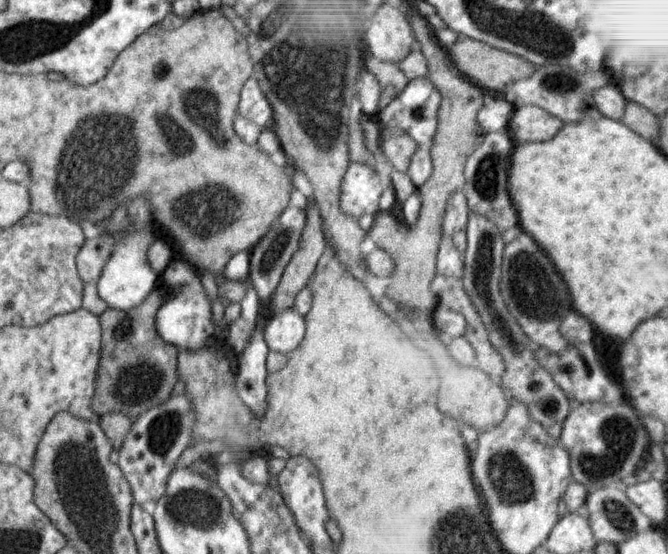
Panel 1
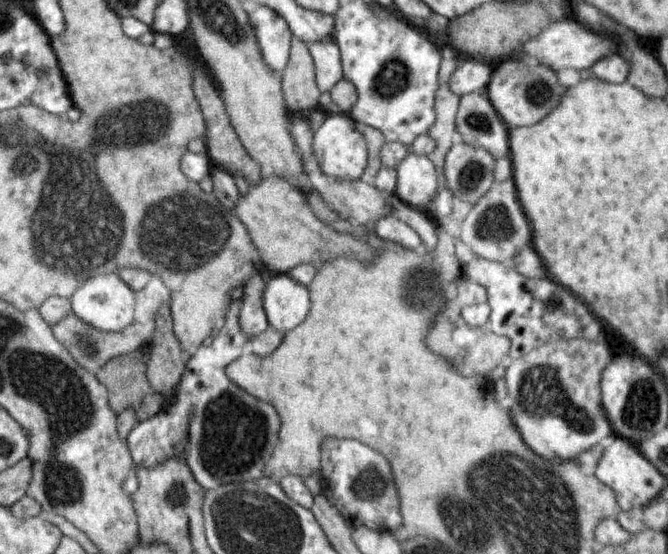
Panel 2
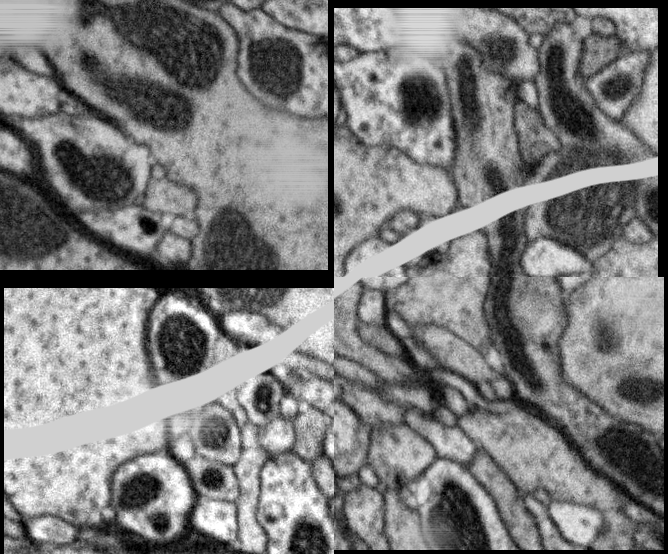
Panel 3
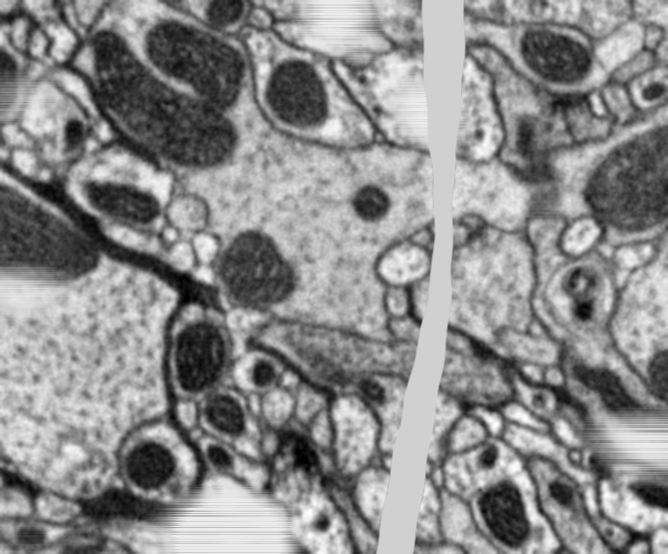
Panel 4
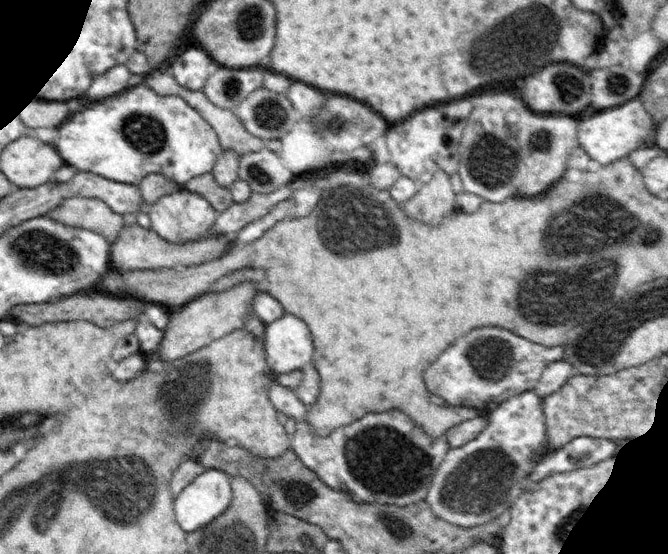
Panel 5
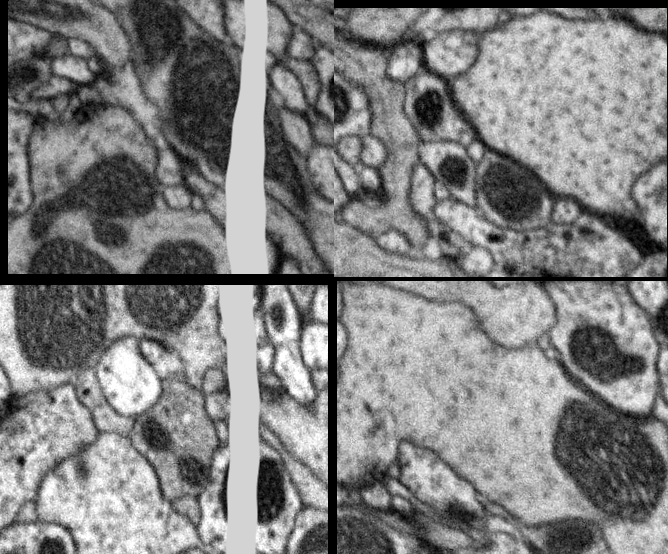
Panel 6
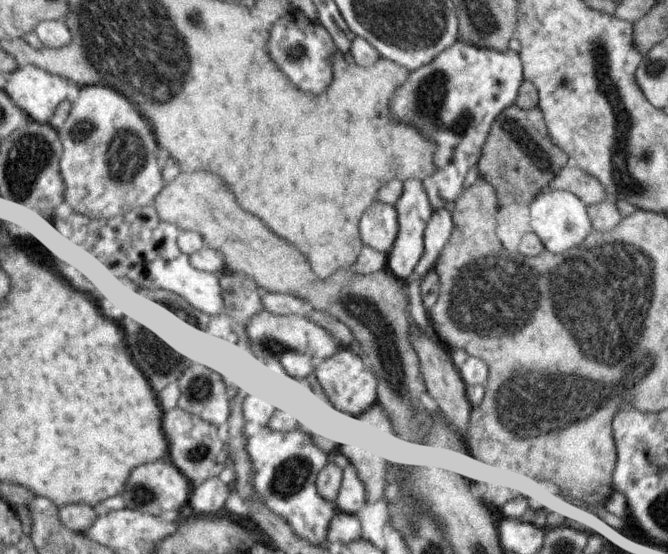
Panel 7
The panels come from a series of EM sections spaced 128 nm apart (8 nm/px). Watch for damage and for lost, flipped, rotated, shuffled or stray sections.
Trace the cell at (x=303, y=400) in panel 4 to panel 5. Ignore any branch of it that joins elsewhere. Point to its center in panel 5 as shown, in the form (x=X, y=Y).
(x=220, y=197)

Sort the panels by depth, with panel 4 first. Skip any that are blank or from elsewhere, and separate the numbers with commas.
4, 3, 5, 2, 7, 6, 1

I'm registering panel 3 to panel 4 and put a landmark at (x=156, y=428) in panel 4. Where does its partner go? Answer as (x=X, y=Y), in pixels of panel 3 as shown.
(x=144, y=453)

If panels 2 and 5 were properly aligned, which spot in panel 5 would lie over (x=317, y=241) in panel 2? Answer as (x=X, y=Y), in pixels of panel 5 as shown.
(x=260, y=287)

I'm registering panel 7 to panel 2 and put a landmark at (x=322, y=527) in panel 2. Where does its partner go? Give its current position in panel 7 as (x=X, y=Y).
(x=335, y=16)

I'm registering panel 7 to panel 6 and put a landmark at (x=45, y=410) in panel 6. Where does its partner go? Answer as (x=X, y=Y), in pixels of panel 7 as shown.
(x=641, y=210)

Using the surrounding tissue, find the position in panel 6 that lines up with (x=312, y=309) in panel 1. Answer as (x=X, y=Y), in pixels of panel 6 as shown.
(x=347, y=319)

